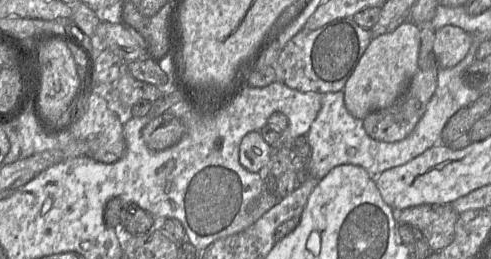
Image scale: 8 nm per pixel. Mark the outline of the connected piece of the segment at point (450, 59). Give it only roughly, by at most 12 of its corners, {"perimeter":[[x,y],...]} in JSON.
{"perimeter":[[459,27],[435,31],[433,50],[440,68],[453,68],[474,37]]}

